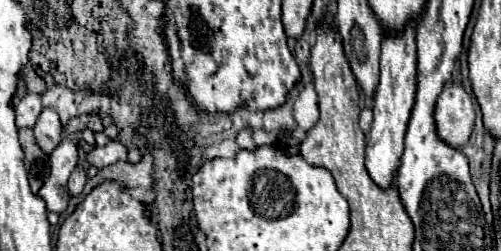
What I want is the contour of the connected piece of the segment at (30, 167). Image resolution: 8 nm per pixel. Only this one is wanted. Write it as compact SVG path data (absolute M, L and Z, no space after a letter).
M20 128L18 138L20 138L20 146L24 150L24 166L28 172L30 188L34 194L38 194L38 190L42 188L42 184L46 182L46 178L50 174L50 160L44 154L44 150L36 144L30 128Z

